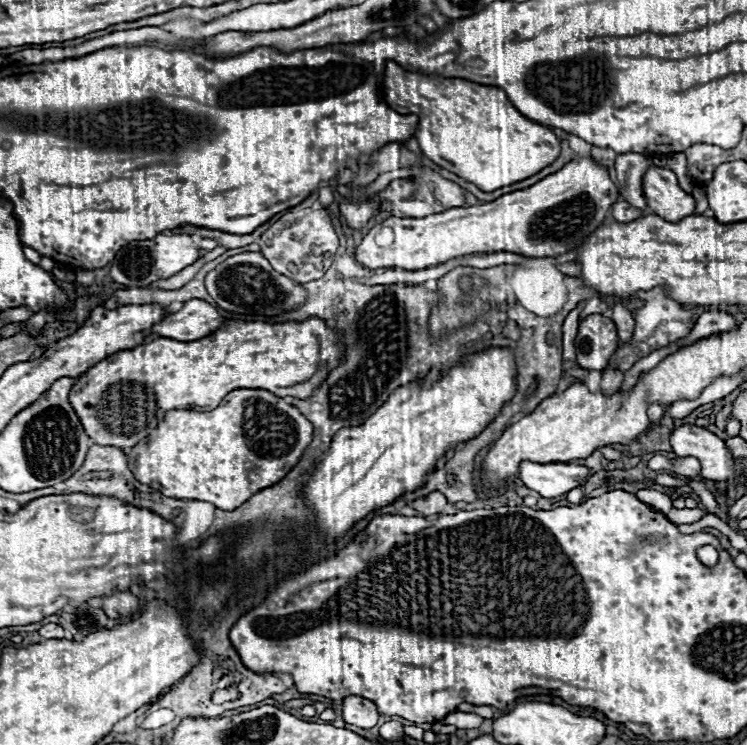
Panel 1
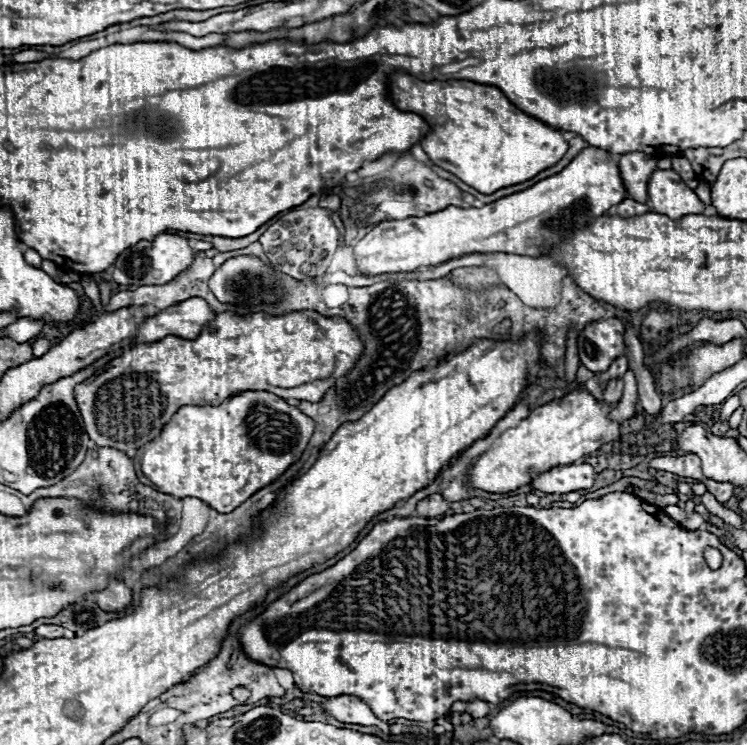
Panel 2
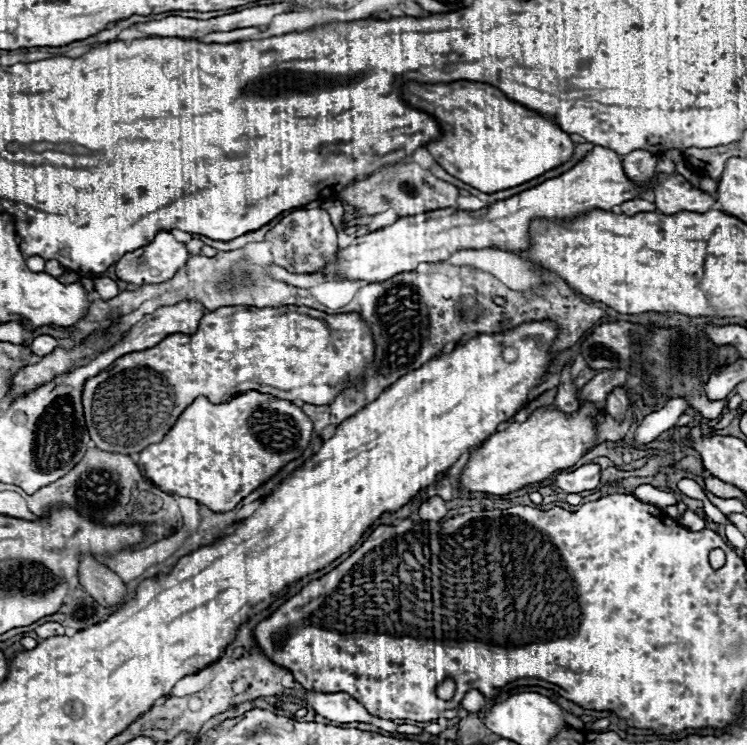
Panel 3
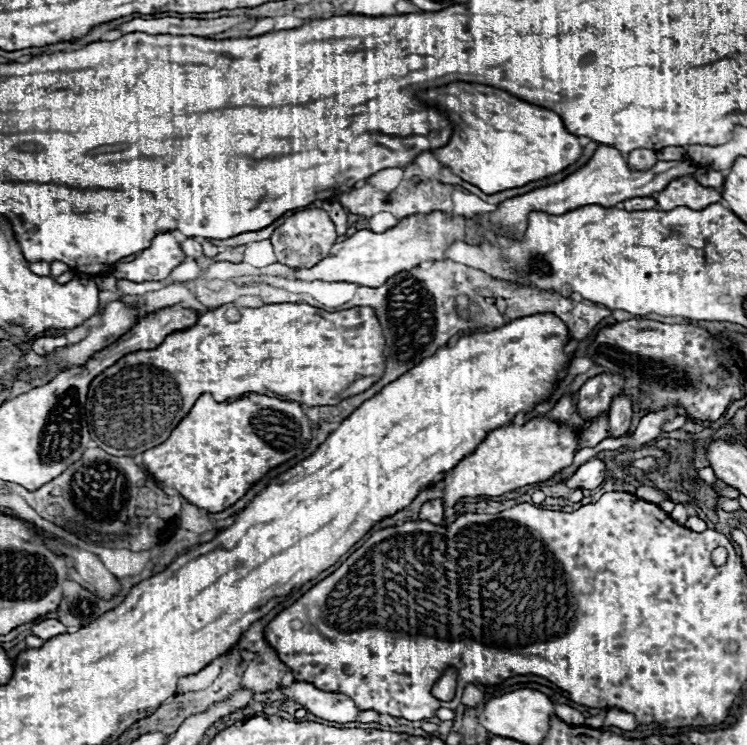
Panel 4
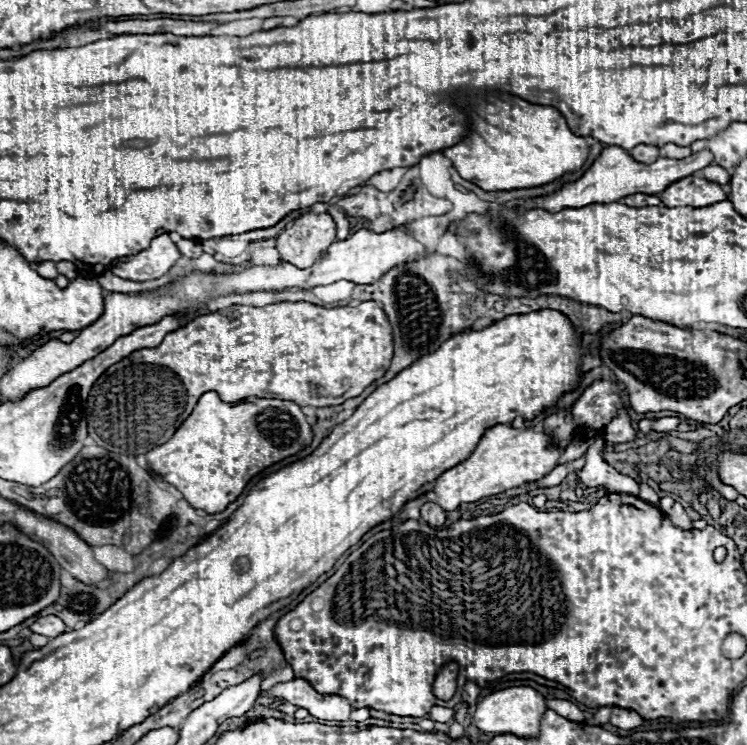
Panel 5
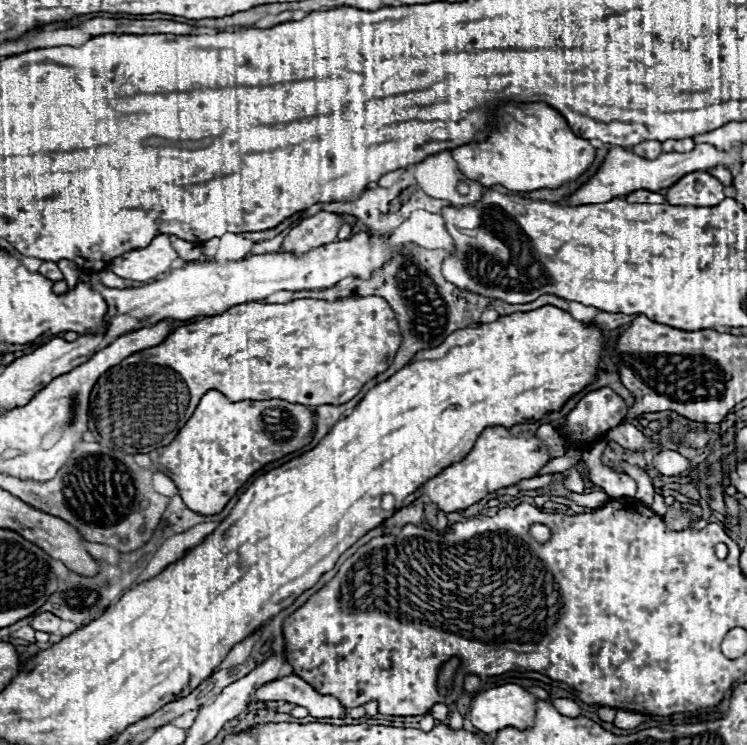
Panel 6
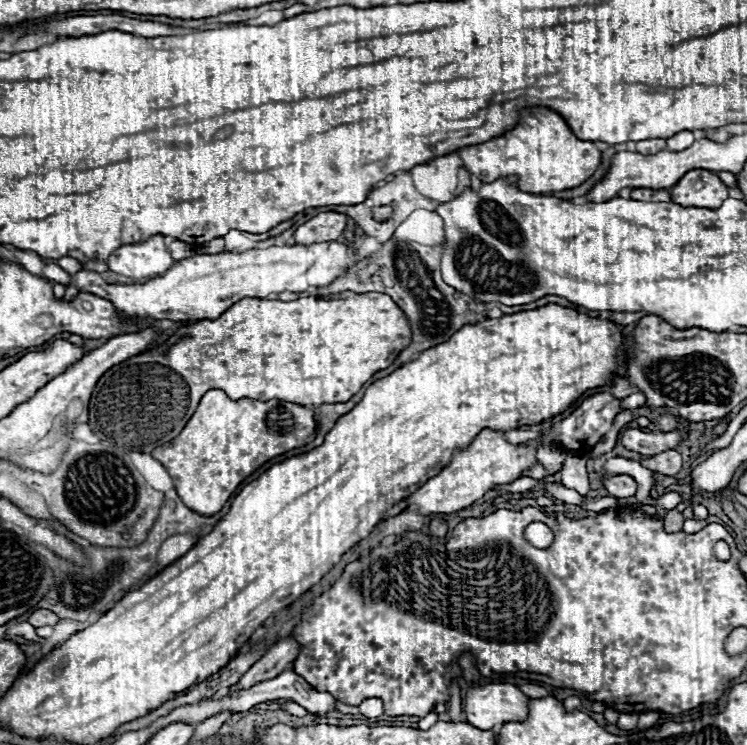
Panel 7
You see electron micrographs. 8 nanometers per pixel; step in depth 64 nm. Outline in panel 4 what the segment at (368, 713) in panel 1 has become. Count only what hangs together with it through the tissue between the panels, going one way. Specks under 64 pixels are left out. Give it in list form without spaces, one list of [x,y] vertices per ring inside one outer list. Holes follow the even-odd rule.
[[[292,682],[290,686],[282,686],[280,692],[284,692],[292,702],[298,702],[308,712],[312,712],[322,720],[340,722],[340,724],[354,722],[360,712],[348,696],[322,692],[308,682]]]

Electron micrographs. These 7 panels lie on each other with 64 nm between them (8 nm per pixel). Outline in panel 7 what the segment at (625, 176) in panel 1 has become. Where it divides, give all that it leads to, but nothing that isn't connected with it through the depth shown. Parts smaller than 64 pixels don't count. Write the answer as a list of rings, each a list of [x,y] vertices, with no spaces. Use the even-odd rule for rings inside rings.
[[[656,138],[656,140],[646,140],[646,142],[638,142],[636,144],[636,148],[638,148],[638,152],[640,154],[658,154],[660,150],[664,150],[666,148],[666,140],[662,140],[662,138]]]

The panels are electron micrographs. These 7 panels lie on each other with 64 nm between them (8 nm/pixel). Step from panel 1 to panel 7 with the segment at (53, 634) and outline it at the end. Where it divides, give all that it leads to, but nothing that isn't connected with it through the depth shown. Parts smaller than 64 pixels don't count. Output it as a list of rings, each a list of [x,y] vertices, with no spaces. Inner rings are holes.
[[[36,610],[30,618],[28,618],[28,622],[32,624],[32,626],[54,626],[56,622],[58,622],[60,618],[54,614],[54,612],[50,612],[50,610]]]

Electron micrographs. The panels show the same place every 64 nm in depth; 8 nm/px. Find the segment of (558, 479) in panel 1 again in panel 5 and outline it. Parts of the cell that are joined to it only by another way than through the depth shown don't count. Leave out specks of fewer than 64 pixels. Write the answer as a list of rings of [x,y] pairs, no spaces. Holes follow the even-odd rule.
[[[598,438],[586,452],[586,464],[578,472],[578,482],[586,484],[588,488],[606,488],[612,494],[636,496],[638,482],[608,466],[602,460],[602,450],[604,450],[604,438]]]

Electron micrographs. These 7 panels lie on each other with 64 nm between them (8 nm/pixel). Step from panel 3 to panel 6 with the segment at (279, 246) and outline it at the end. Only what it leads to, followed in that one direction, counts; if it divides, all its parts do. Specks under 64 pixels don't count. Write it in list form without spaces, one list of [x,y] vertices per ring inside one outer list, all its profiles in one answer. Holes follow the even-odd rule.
[[[318,212],[316,216],[308,216],[296,228],[292,228],[290,234],[284,238],[282,248],[294,254],[304,254],[314,246],[336,242],[340,226],[342,226],[340,214]]]

